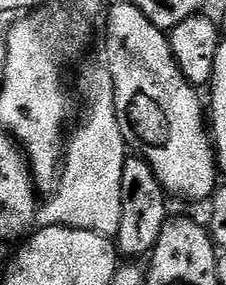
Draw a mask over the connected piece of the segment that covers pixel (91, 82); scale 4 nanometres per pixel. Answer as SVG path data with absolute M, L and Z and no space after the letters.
M107 67L90 69L80 82L80 90L88 103L88 117L67 141L60 179L51 193L52 201L45 208L43 205L42 220L48 226L90 230L115 238L122 226L126 195L124 161L130 152L124 145L126 128L116 106L116 87Z

